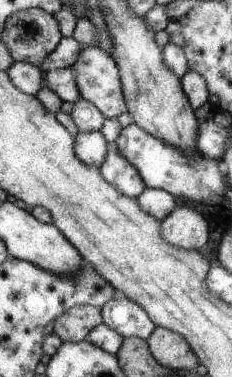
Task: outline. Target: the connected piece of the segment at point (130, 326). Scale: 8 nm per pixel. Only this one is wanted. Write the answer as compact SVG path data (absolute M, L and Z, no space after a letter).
M117 294L100 310L102 318L111 330L118 331L122 338L147 340L157 328L153 319L139 303Z

